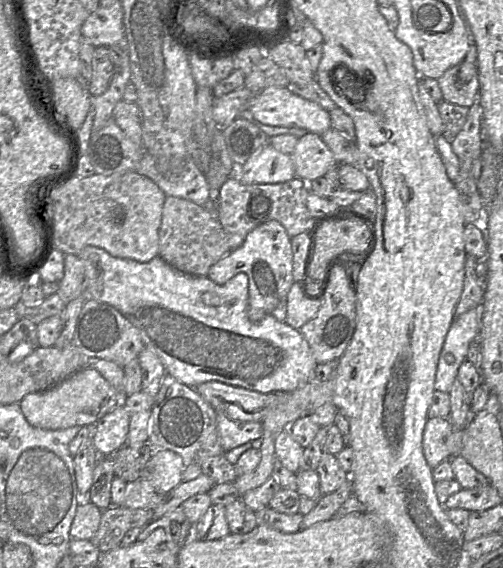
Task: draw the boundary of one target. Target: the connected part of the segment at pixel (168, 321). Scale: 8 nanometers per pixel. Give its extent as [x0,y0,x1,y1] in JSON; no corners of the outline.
[78,246,318,394]

